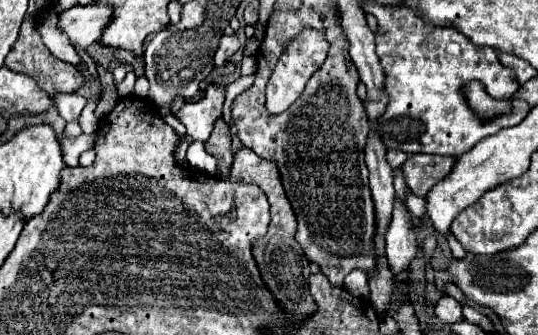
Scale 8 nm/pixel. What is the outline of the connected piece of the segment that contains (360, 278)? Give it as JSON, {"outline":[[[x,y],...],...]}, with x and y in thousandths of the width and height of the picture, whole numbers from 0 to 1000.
{"outline":[[[658,803],[643,821],[643,845],[639,857],[658,881],[658,887],[673,887],[680,893],[688,881],[684,857],[680,857],[680,815],[673,803]]]}

